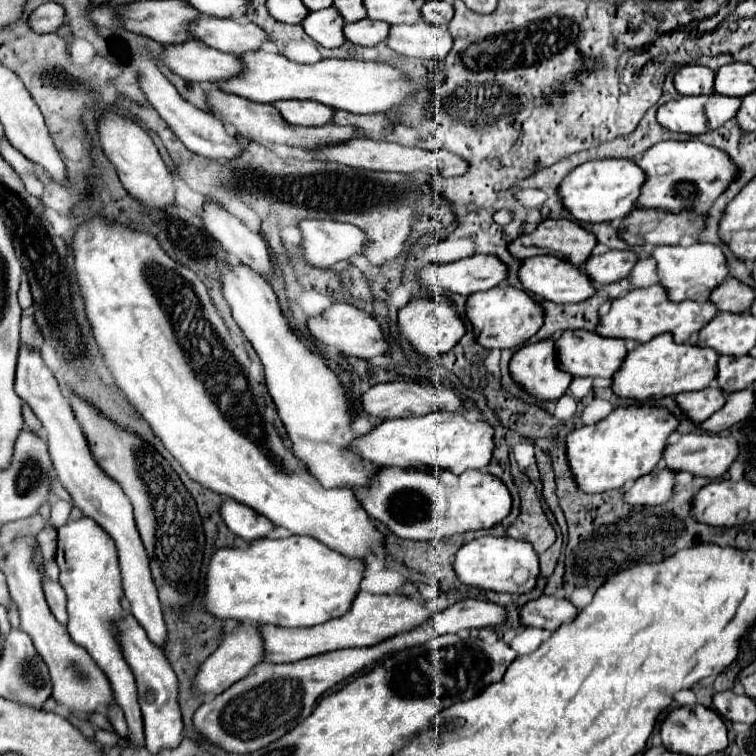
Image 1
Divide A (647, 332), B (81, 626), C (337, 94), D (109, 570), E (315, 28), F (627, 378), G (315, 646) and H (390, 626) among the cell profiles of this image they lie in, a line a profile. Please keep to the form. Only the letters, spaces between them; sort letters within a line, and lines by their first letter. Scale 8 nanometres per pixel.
A
B D
C
E
F
G H

